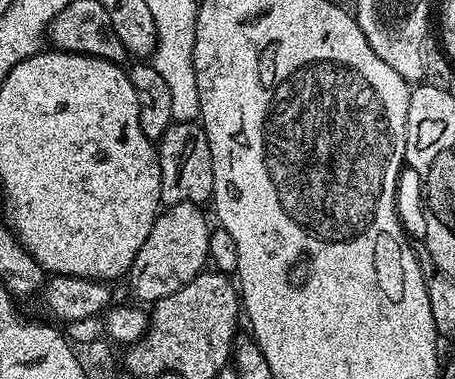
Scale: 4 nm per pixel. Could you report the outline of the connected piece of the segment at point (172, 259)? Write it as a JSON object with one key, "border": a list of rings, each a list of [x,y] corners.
{"border":[[[183,202],[167,207],[157,214],[150,228],[150,236],[146,236],[146,244],[138,248],[132,261],[130,279],[132,278],[132,294],[137,303],[155,304],[166,296],[173,295],[190,280],[199,275],[209,261],[209,236],[211,225],[197,203]]]}

